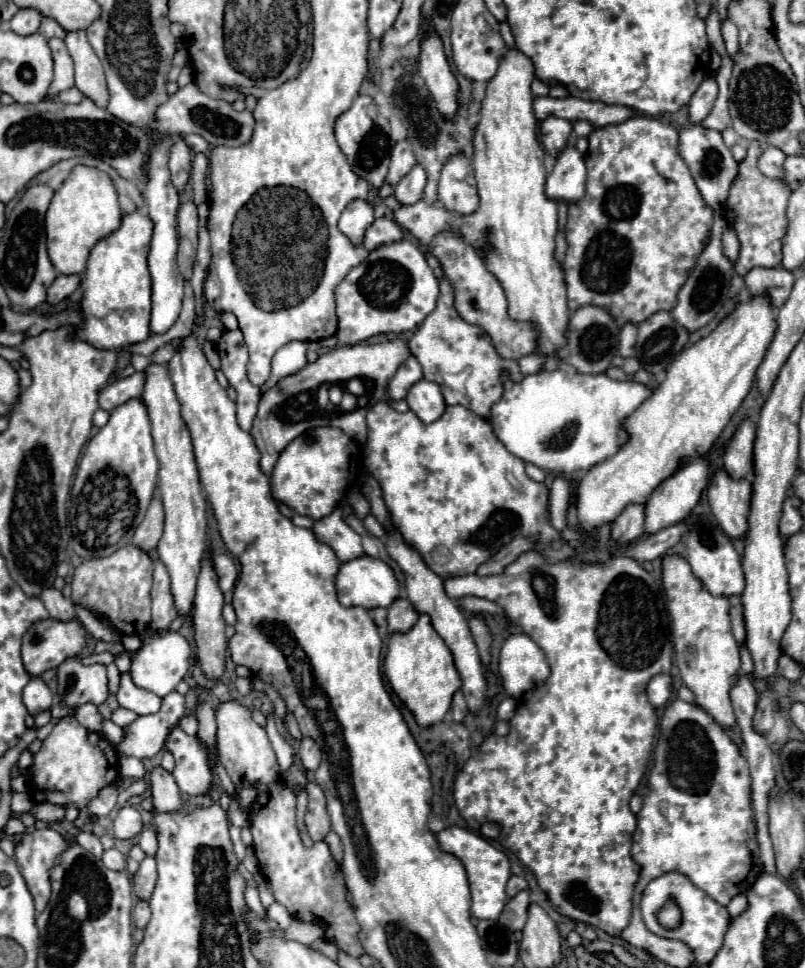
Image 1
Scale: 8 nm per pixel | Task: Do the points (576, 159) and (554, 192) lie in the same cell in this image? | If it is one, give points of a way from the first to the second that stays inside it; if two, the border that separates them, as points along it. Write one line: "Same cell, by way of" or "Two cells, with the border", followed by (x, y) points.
Same cell, by way of (558, 173)

